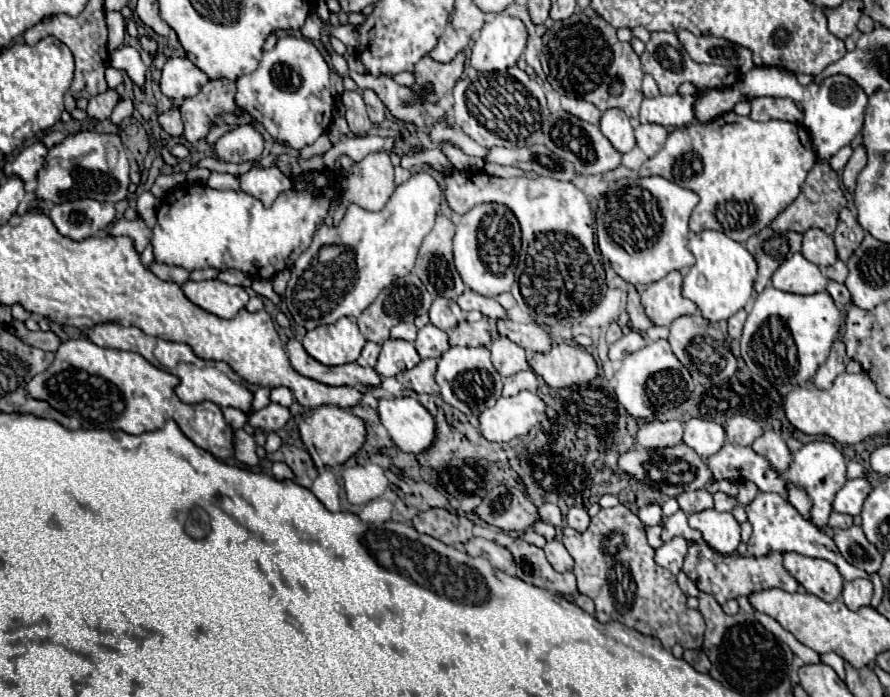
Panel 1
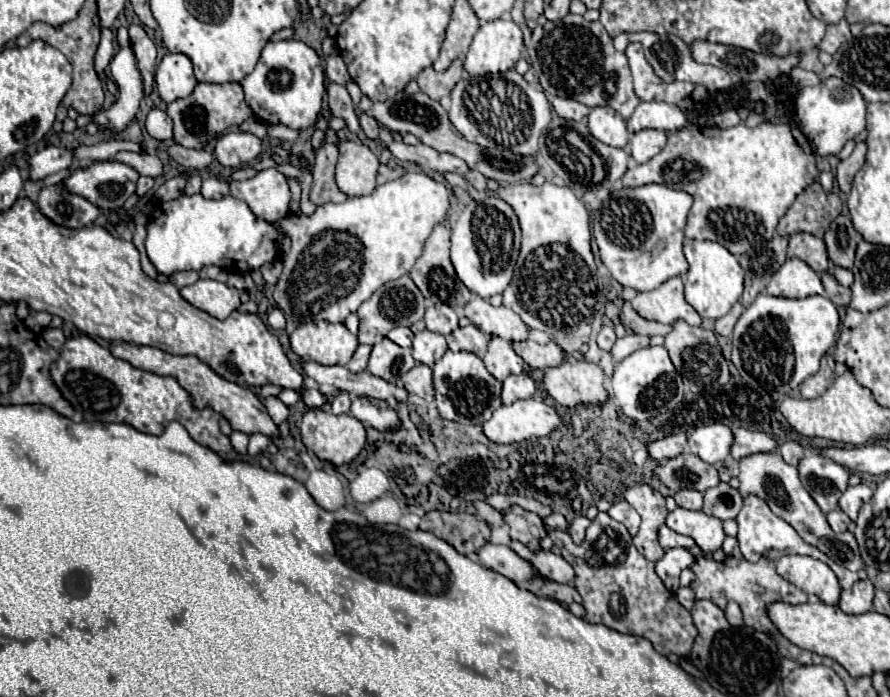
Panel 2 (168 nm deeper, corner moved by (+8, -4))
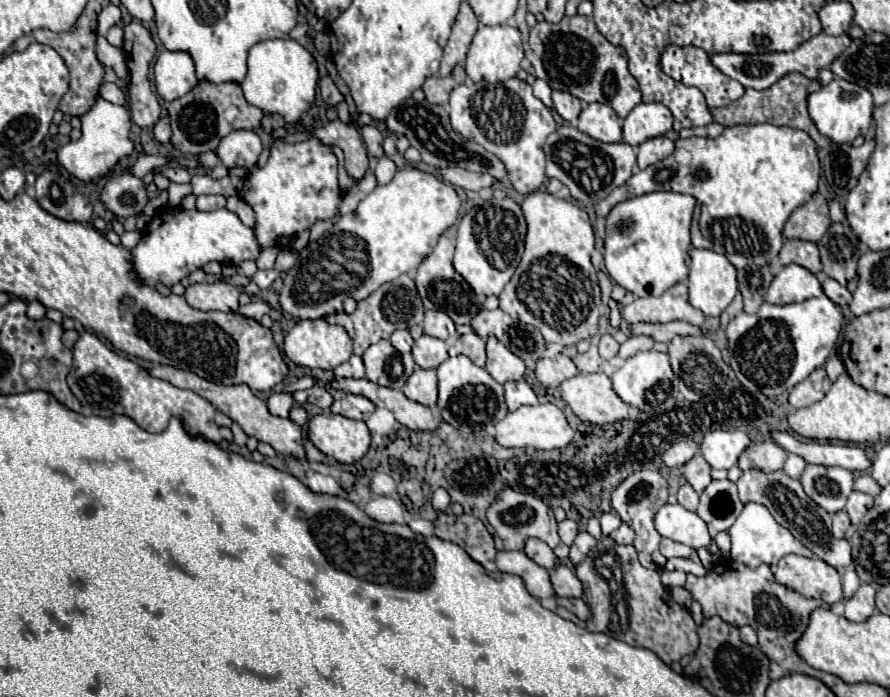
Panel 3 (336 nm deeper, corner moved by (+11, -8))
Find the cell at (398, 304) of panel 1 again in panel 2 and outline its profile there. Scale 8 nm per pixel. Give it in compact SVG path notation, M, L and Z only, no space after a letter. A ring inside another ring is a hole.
M402 276L398 280L386 282L382 288L378 288L370 300L366 300L358 308L360 316L360 330L358 330L358 340L360 344L378 344L392 328L396 326L412 326L414 322L422 320L424 316L424 296L416 288L416 284L410 280L410 276Z

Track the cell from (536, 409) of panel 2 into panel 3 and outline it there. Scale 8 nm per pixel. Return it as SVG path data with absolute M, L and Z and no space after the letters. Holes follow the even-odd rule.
M537 404L537 406L521 406L515 412L509 412L495 426L495 440L505 448L537 448L537 450L555 450L565 448L573 440L573 428L569 426L565 414L555 404Z

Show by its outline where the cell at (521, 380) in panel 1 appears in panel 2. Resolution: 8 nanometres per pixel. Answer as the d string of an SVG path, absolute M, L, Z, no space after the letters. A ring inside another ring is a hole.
M518 374L518 376L508 376L502 382L502 402L512 404L514 400L520 398L532 398L536 392L536 384L528 374Z

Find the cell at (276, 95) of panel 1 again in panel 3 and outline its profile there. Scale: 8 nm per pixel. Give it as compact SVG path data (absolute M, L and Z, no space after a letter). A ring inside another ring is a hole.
M289 36L277 40L263 40L249 50L247 78L241 82L245 100L261 108L265 114L281 114L287 124L295 124L303 112L309 110L317 90L317 62L299 42Z

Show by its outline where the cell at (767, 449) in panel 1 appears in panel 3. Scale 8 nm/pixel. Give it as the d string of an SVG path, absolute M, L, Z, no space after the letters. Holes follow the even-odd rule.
M745 470L743 476L737 480L737 488L739 488L739 500L743 504L757 502L757 504L767 506L769 512L773 514L773 518L781 526L785 526L797 540L801 540L809 550L815 552L815 556L825 560L829 566L833 566L837 570L843 570L851 564L849 542L833 538L833 534L831 534L831 514L827 514L821 506L815 506L815 502L811 502L811 498L807 498L799 480L789 478L783 470L773 472L773 474L765 474L761 470Z

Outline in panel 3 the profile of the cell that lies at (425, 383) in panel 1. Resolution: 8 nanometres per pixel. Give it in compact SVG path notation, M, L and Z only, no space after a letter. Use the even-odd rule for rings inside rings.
M417 368L409 376L407 384L403 386L403 392L409 400L433 408L437 404L437 376L435 376L435 370Z

